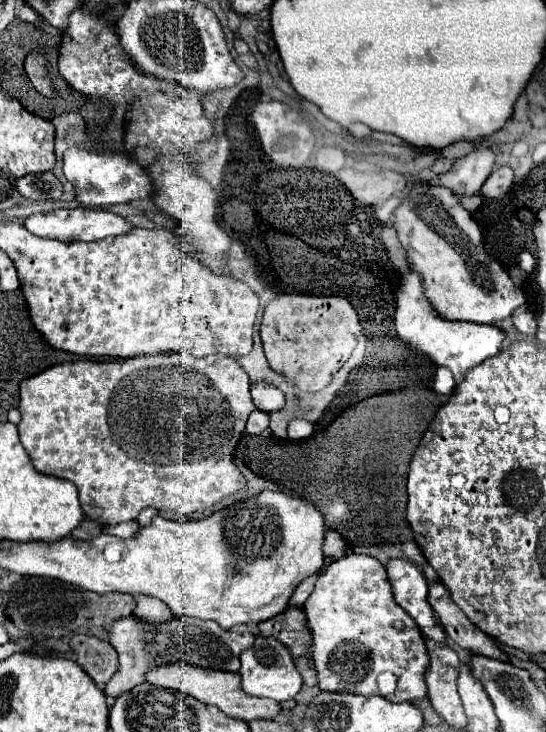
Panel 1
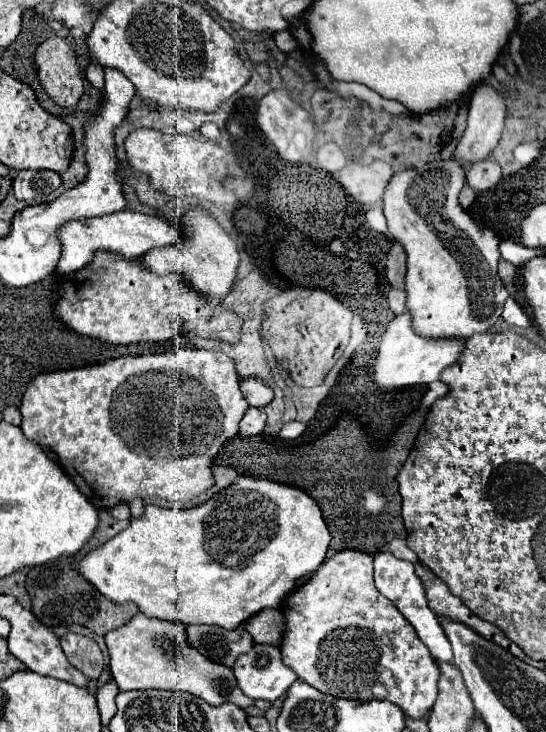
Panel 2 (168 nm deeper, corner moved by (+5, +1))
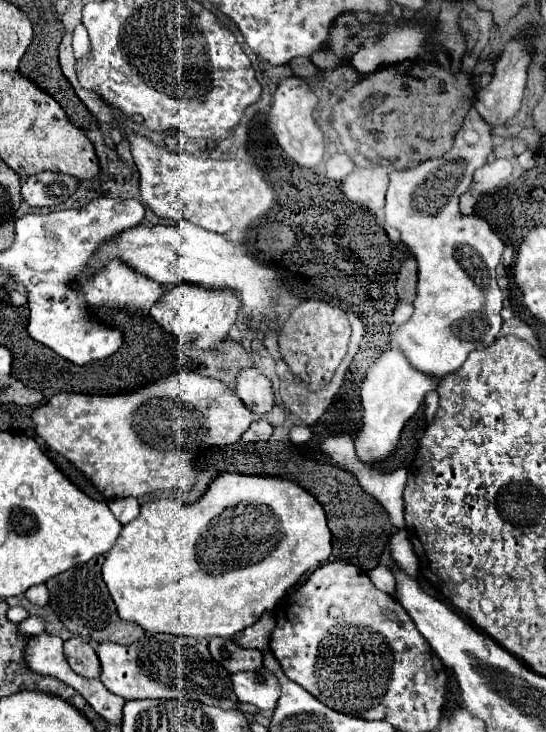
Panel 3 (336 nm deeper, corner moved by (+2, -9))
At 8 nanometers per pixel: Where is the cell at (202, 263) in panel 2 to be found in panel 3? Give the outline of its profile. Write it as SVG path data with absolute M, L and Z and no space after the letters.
M183 284L183 286L167 286L165 296L151 308L151 316L155 322L173 336L179 343L193 344L201 350L219 350L219 346L229 338L231 328L235 326L237 312L241 302L233 292L223 290L205 290L199 286Z

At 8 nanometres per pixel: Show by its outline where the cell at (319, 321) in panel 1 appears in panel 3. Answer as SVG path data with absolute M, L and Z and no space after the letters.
M307 300L301 302L285 320L279 332L279 352L295 376L299 376L311 390L319 390L329 384L337 366L345 358L349 336L351 326L345 310L323 300Z

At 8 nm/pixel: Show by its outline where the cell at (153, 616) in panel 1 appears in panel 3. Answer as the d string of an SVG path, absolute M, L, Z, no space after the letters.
M145 634L131 646L101 642L95 648L101 662L99 680L113 694L125 700L135 698L191 698L217 708L237 708L231 674L211 660L209 640L195 640L171 634Z

